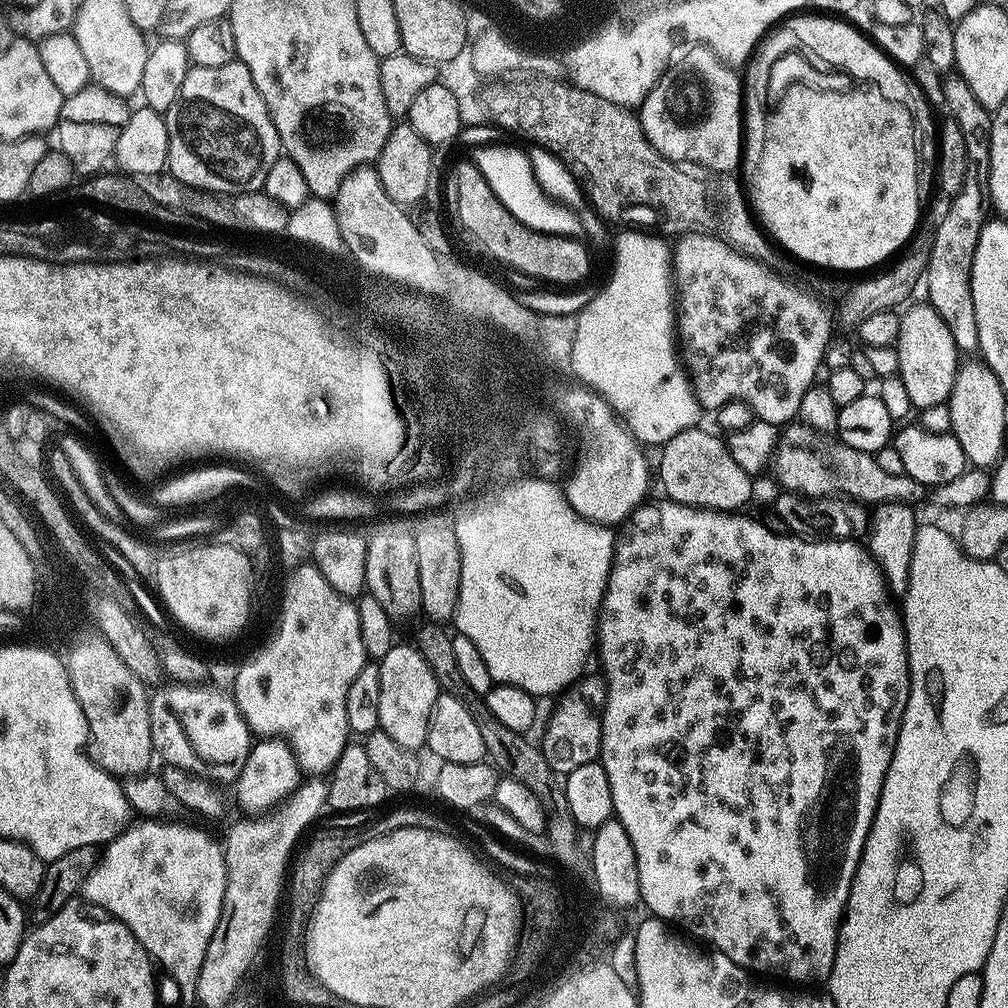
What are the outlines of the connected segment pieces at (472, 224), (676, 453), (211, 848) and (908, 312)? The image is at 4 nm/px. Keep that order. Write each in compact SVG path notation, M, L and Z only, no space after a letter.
M457 159L455 165L457 192L460 194L460 213L464 217L465 224L468 224L468 227L472 228L472 231L488 244L488 248L500 256L500 259L515 264L513 273L545 280L548 283L545 285L548 286L576 284L587 274L588 252L581 241L539 232L518 222L518 218L514 218L514 214L510 214L510 210L502 206L498 194L490 190L490 182L482 178L482 170L478 170L476 163L471 159Z
M697 426L694 428L688 428L685 432L679 432L674 434L674 438L670 438L659 449L660 452L660 484L664 487L663 495L667 499L674 501L676 504L685 504L691 508L710 508L713 512L733 512L739 509L739 504L744 504L752 496L752 480L753 477L746 470L742 470L742 466L738 466L738 462L734 462L734 454L730 454L727 443L723 439L720 440L712 432L703 432L703 427Z
M140 818L136 824L129 823L128 827L115 836L112 841L103 849L102 855L97 859L96 869L86 878L82 889L82 896L89 905L97 904L100 908L105 908L107 915L111 919L118 920L129 928L134 934L134 938L152 957L157 965L164 967L167 975L172 976L174 981L178 982L181 990L181 998L185 1005L196 1004L196 987L198 986L198 974L202 970L202 962L206 958L207 947L210 946L210 940L214 938L214 932L220 921L221 914L224 913L224 895L228 886L228 863L224 857L224 849L219 839L215 840L204 828L195 828L192 824L179 824L176 820L169 818Z
M927 302L915 304L908 306L913 308L903 309L894 347L900 367L898 375L906 386L906 394L910 396L913 409L923 410L945 403L952 393L958 367L958 349L954 334L950 334L950 326L942 322L938 310L934 310Z

